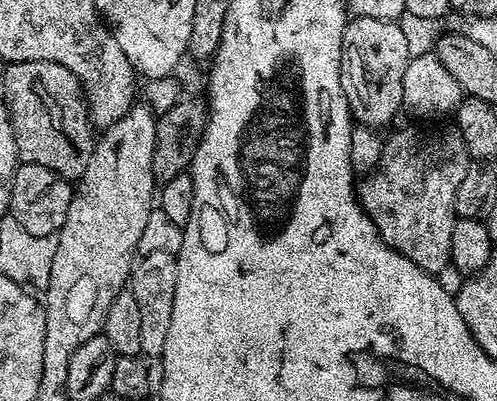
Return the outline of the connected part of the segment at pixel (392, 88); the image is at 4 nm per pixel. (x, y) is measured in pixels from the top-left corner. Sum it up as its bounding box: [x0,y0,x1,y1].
[340,16,408,126]

